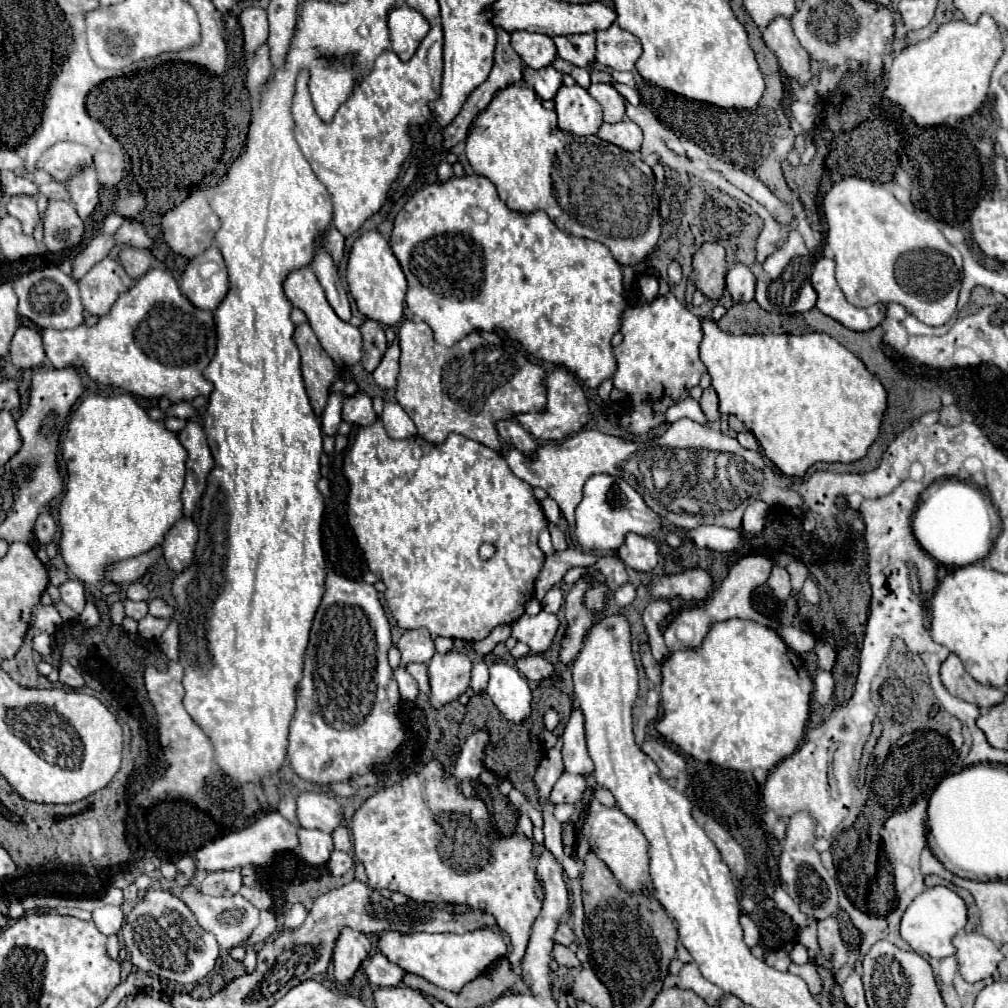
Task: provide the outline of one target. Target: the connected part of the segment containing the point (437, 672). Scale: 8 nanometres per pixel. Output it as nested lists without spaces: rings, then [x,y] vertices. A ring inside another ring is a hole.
[[[449,651],[445,655],[435,653],[429,661],[431,681],[431,705],[447,705],[465,693],[471,681],[471,659],[467,653]]]

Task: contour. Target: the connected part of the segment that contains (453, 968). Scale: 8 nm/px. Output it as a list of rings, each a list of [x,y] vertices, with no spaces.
[[[483,927],[471,933],[455,935],[455,933],[399,933],[387,931],[379,939],[379,951],[395,965],[405,969],[407,973],[415,973],[425,977],[437,987],[447,991],[459,991],[465,983],[479,977],[495,959],[505,957],[509,947],[501,933],[495,929]]]

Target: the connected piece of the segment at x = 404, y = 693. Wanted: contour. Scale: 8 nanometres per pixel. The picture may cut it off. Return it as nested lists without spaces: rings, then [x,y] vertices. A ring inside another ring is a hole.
[[[397,667],[393,671],[395,675],[395,681],[399,685],[399,693],[403,699],[409,699],[409,701],[415,701],[417,695],[419,695],[419,689],[417,689],[417,681],[413,681],[413,677],[409,677],[407,669],[405,667]]]

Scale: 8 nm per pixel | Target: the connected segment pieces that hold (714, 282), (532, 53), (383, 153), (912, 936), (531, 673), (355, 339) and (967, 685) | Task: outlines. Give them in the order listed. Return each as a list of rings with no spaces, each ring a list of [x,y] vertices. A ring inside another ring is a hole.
[[[703,243],[693,255],[693,273],[697,289],[717,301],[725,291],[725,249],[719,243]]]
[[[515,31],[511,33],[511,45],[515,53],[531,67],[531,69],[543,69],[551,65],[557,57],[557,49],[551,37],[541,33],[529,33],[529,31]]]
[[[437,21],[433,23],[427,37],[421,41],[417,53],[407,63],[403,63],[397,57],[397,53],[393,53],[391,49],[383,51],[377,57],[371,73],[357,81],[351,97],[345,103],[341,103],[333,121],[329,123],[321,121],[321,117],[317,117],[313,109],[313,101],[309,97],[309,71],[301,69],[301,73],[297,75],[295,95],[291,103],[291,117],[295,121],[295,139],[305,159],[309,161],[313,173],[327,187],[333,199],[333,223],[345,237],[353,235],[363,225],[365,219],[369,219],[373,213],[377,213],[385,205],[391,183],[397,181],[401,165],[413,149],[411,129],[417,127],[417,123],[421,127],[431,119],[433,111],[429,103],[437,101],[439,97],[441,75],[443,75],[443,31],[441,31],[441,23]]]
[[[929,887],[921,895],[915,897],[915,901],[907,907],[903,919],[901,919],[901,937],[913,947],[915,953],[943,959],[955,953],[953,947],[953,935],[957,935],[967,923],[967,907],[965,901],[951,891],[949,887]]]
[[[527,655],[517,661],[517,669],[531,681],[541,681],[555,675],[555,669],[541,655]]]
[[[305,267],[305,269],[293,269],[293,273],[289,273],[289,277],[285,277],[285,297],[289,297],[289,303],[293,307],[301,309],[307,315],[311,329],[315,331],[315,335],[321,341],[321,345],[327,351],[327,355],[337,365],[353,367],[353,365],[361,363],[361,333],[359,333],[359,329],[353,327],[347,321],[341,321],[337,317],[337,313],[333,313],[333,307],[329,305],[321,283],[317,281],[315,273],[309,267]]]
[[[951,653],[941,663],[941,681],[947,687],[947,691],[955,697],[961,697],[967,703],[973,703],[977,707],[993,707],[1003,701],[1005,693],[997,687],[981,685],[977,683],[961,665],[959,657]]]

